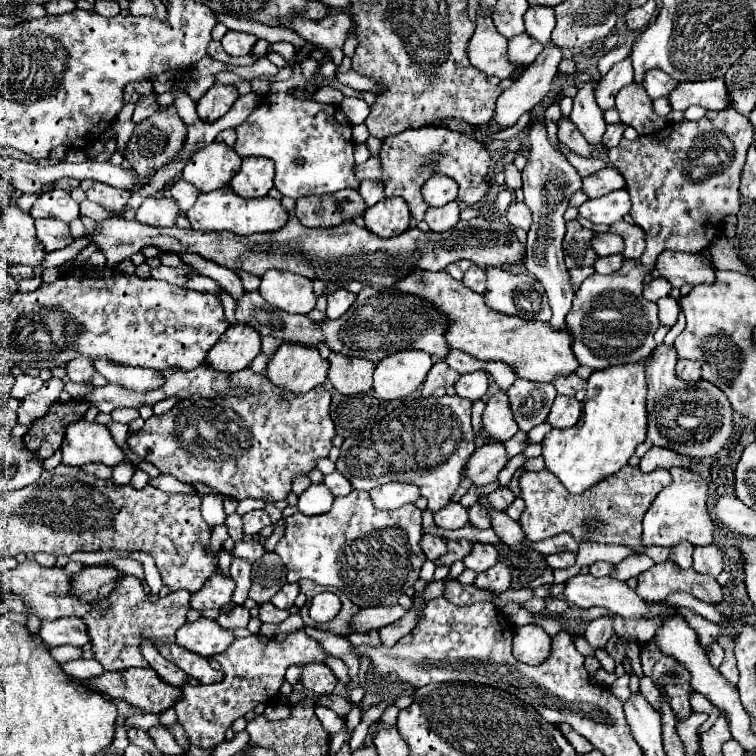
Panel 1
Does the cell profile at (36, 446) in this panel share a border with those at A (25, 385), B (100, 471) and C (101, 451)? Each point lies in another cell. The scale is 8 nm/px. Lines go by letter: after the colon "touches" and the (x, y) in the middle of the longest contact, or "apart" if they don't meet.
A: apart
B: apart
C: touches (65, 428)

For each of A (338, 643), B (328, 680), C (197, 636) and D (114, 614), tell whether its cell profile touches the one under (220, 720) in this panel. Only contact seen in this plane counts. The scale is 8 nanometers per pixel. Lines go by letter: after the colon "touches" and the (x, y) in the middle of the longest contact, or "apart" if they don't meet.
A: touches (316, 640)
B: touches (314, 662)
C: touches (224, 649)
D: touches (215, 683)

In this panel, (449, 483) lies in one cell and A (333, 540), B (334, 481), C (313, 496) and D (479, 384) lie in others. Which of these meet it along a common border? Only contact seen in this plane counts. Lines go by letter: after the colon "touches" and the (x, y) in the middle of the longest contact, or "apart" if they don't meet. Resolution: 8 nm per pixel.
A: touches (361, 489)
B: touches (346, 478)
C: apart
D: touches (464, 398)

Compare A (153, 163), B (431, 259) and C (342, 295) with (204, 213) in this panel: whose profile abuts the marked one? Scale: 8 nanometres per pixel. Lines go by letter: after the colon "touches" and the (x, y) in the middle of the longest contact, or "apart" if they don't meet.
A: apart
B: touches (239, 234)
C: apart

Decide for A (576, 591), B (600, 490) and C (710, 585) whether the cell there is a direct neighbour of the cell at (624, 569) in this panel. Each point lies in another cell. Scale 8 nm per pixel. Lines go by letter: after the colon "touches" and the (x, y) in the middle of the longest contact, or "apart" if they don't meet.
A: touches (617, 579)
B: touches (646, 556)
C: touches (645, 570)

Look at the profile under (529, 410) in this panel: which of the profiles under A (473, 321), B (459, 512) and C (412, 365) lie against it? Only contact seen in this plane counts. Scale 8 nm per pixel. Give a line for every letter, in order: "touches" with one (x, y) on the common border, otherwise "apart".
A: touches (534, 381)
B: apart
C: apart

